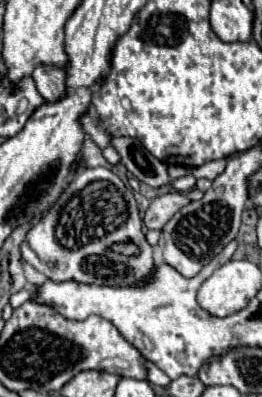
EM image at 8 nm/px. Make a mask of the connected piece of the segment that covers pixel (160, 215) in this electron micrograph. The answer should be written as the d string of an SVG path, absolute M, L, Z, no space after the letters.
M170 191L170 193L164 193L164 195L158 195L152 203L150 203L150 207L146 209L146 215L144 215L144 225L148 227L148 229L162 229L166 223L168 223L168 219L176 213L176 211L180 211L184 205L188 205L188 197L186 195L182 195L182 193L178 193L178 191Z

